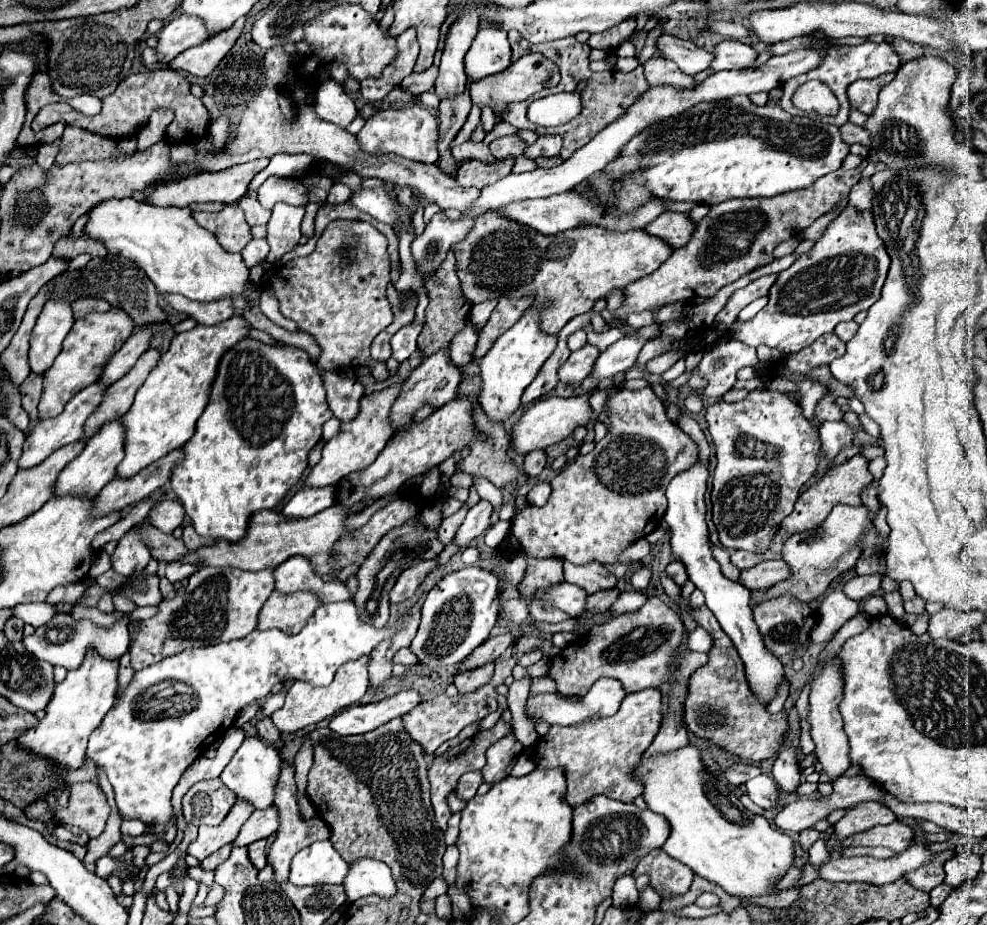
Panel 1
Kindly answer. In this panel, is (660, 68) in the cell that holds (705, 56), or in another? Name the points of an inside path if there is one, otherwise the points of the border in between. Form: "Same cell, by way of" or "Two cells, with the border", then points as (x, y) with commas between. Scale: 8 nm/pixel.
Two cells, with the border (657, 54), (659, 54), (661, 57), (667, 58), (668, 60), (674, 61), (684, 74), (693, 76)

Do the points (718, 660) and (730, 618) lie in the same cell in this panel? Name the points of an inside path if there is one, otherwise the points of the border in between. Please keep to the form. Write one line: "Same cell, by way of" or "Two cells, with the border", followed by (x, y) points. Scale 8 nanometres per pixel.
Two cells, with the border (706, 605), (713, 612), (720, 628), (729, 636), (735, 649), (738, 651), (744, 665), (745, 675), (751, 688), (752, 696), (755, 696), (756, 700)

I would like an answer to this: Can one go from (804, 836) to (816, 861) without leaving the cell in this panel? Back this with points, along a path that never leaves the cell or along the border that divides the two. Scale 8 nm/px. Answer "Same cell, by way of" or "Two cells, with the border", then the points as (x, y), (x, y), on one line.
Two cells, with the border (808, 851), (819, 839), (825, 838)

